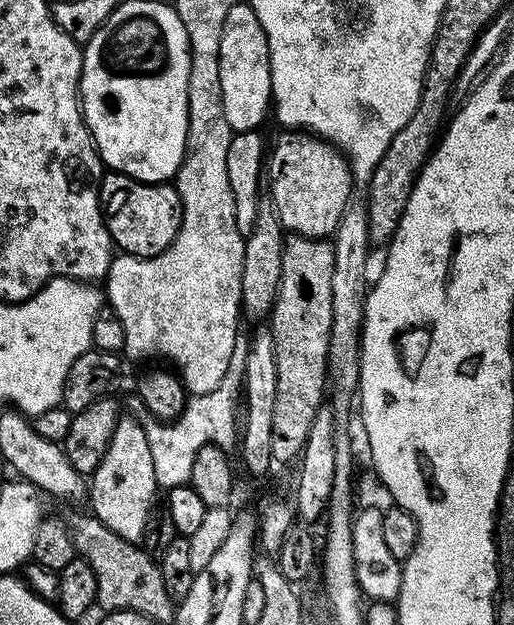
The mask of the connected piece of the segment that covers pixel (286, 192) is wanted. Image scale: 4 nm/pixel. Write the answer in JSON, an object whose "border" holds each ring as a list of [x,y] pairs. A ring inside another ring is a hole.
{"border":[[[290,129],[278,139],[278,144],[273,144],[272,150],[268,155],[268,195],[269,198],[274,200],[274,208],[278,214],[278,220],[281,221],[283,228],[287,232],[293,233],[295,235],[307,235],[310,239],[326,239],[327,237],[333,236],[338,230],[341,224],[341,219],[343,215],[346,214],[348,208],[351,206],[350,203],[350,187],[355,186],[354,178],[351,175],[350,163],[345,155],[334,146],[333,143],[313,134],[313,133],[303,133],[298,129]]]}

